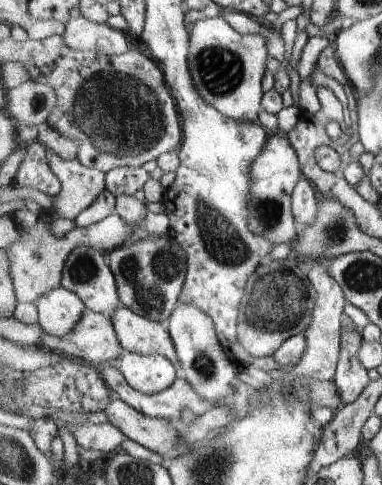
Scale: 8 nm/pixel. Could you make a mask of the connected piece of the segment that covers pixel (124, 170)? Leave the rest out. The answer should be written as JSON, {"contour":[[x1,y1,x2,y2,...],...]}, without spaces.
{"contour":[[133,166,116,167,106,173,107,189,116,196,135,195,137,191,144,189,150,179,151,175,145,169]]}

